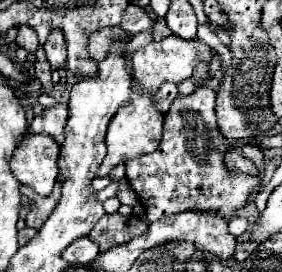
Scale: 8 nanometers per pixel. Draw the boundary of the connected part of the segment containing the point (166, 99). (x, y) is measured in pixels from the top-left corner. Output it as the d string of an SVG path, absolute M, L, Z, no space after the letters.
M167 82L167 84L161 84L159 90L151 92L151 98L155 100L155 106L165 114L173 102L173 98L177 96L177 86L173 82Z

